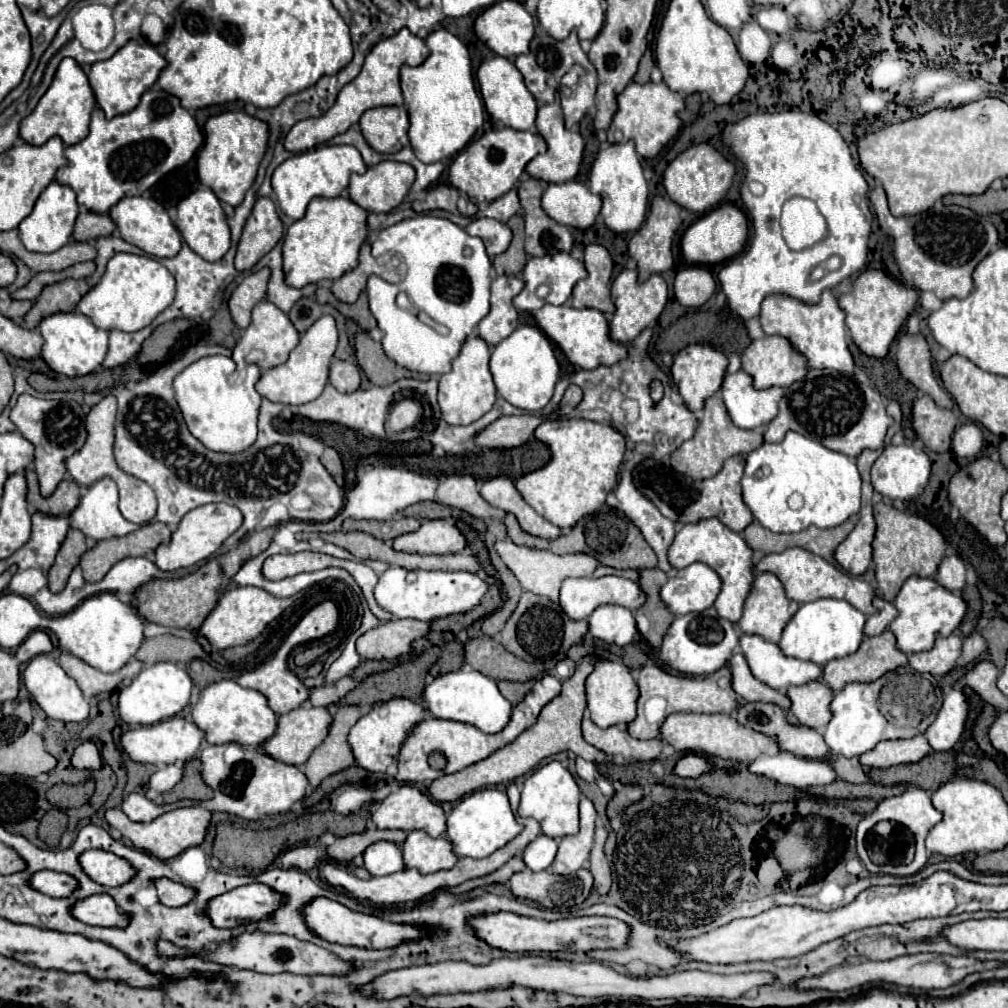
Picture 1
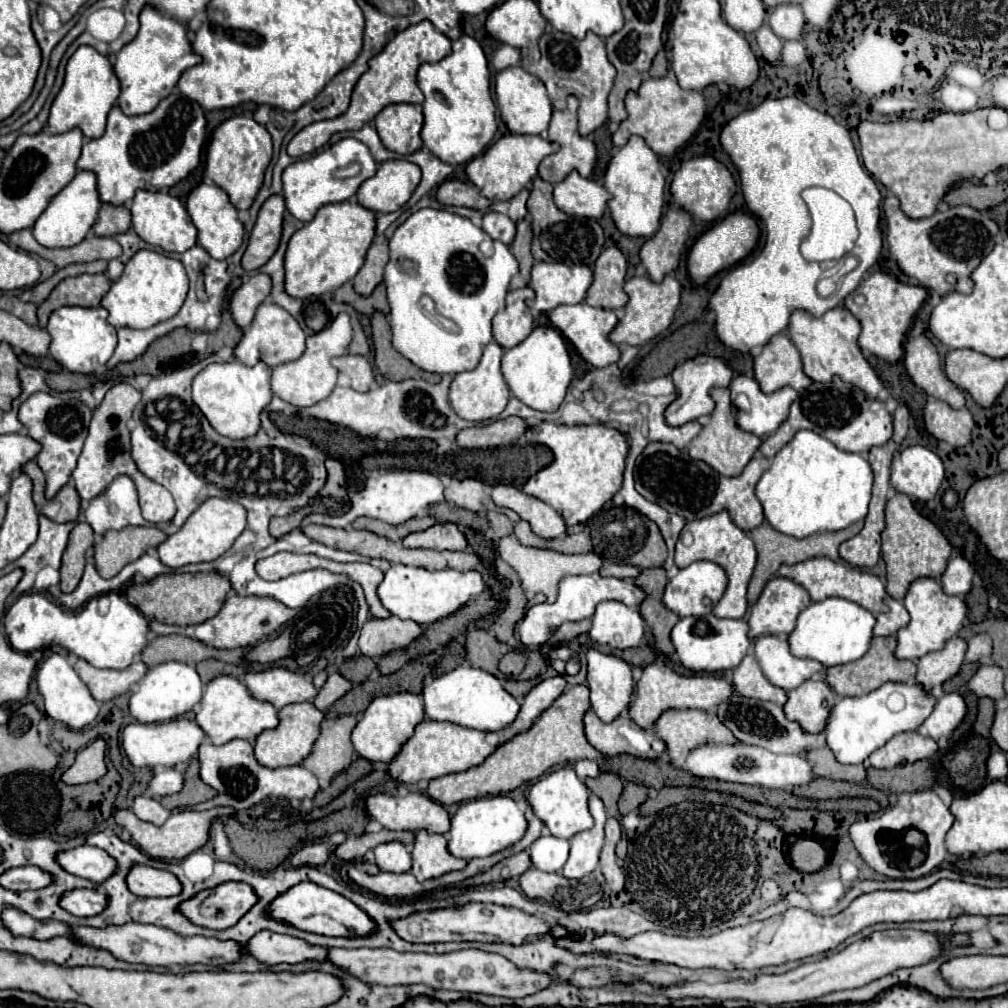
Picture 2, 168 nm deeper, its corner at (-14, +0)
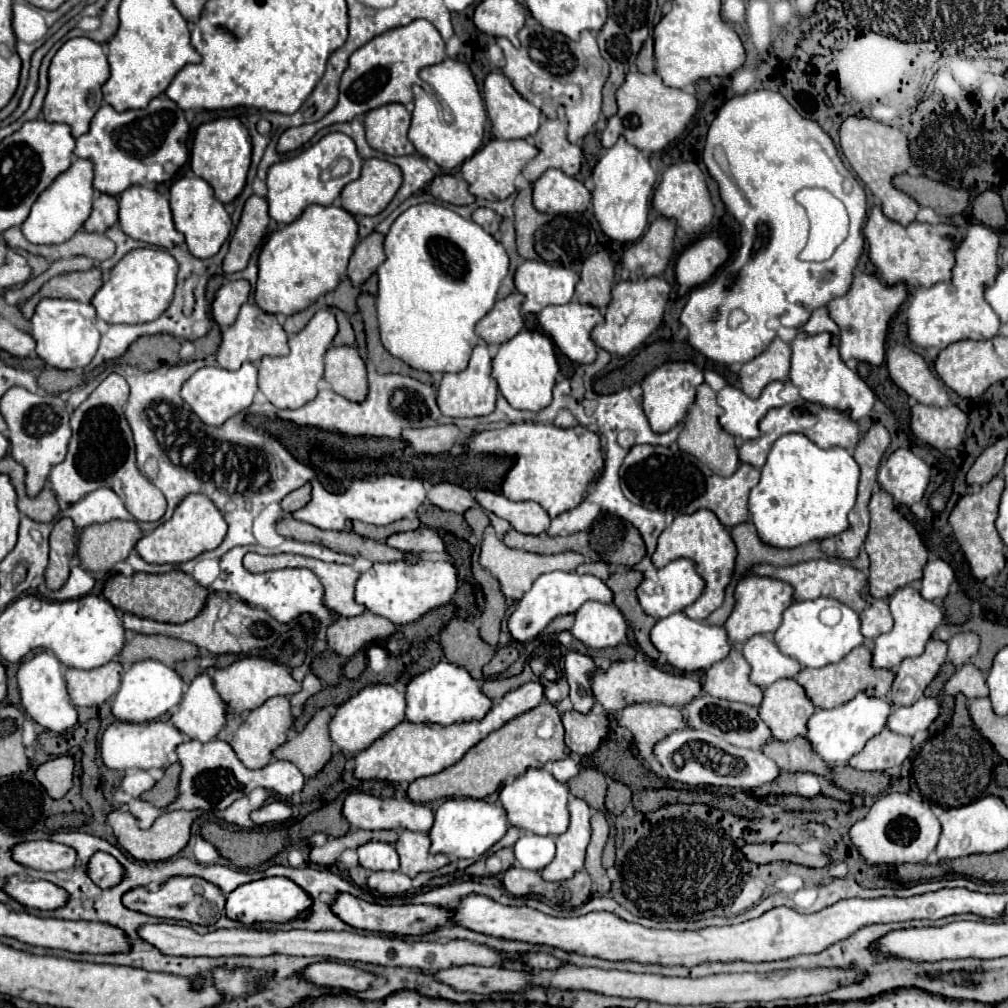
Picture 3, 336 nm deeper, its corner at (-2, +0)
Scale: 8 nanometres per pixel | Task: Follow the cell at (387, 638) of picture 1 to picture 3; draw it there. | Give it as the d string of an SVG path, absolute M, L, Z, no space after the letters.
M365 612L355 618L337 618L327 630L327 644L343 658L353 658L365 644L389 638L395 624L383 616Z

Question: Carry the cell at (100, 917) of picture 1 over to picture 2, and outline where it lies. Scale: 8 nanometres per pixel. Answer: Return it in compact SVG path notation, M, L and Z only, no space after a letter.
M87 888L67 890L59 900L59 906L73 916L95 916L103 910L105 904L107 904L107 898L103 894Z

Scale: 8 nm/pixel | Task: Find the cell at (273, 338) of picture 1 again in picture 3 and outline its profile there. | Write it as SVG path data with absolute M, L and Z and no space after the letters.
M247 302L247 304L241 306L241 312L239 312L235 324L231 324L223 332L223 342L221 342L219 350L217 350L217 362L219 362L221 368L239 370L239 366L245 364L245 362L255 364L263 356L283 356L283 354L289 354L287 332L277 322L275 314L267 314L267 312L259 310L259 306Z

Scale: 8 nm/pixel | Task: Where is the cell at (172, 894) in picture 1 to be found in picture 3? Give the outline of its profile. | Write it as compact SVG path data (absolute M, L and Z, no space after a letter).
M97 852L91 858L89 874L91 874L93 882L99 884L101 888L111 888L123 880L123 866L119 866L115 856L111 856L107 852Z

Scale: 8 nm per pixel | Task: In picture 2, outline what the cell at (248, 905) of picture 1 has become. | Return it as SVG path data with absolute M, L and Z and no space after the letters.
M223 882L207 888L179 904L179 912L193 924L225 930L235 926L239 918L255 904L255 892L243 882Z

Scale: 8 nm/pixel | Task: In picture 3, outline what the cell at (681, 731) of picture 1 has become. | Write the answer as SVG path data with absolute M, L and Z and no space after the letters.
M631 704L621 712L619 724L633 732L635 746L645 760L645 768L657 776L663 776L663 768L653 754L655 742L661 742L675 730L689 728L687 718L683 718L683 710L665 704Z

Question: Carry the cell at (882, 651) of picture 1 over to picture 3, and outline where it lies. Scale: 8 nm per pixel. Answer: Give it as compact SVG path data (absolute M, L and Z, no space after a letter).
M859 646L859 648L851 650L837 664L829 664L829 666L823 666L823 668L803 668L797 674L797 682L805 688L807 696L813 700L813 704L817 708L833 708L833 706L845 704L857 692L867 692L867 694L873 694L873 696L887 696L891 686L893 686L895 672L883 670L883 668L873 668L871 654L873 652L867 646Z

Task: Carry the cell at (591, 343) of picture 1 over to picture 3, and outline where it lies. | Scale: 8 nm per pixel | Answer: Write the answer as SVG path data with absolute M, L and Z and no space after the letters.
M569 302L563 306L547 306L541 314L539 314L539 324L545 330L547 336L553 338L555 346L573 362L579 364L591 364L597 358L597 346L591 340L591 330L603 322L603 314L593 308L593 306L585 306L579 302Z

